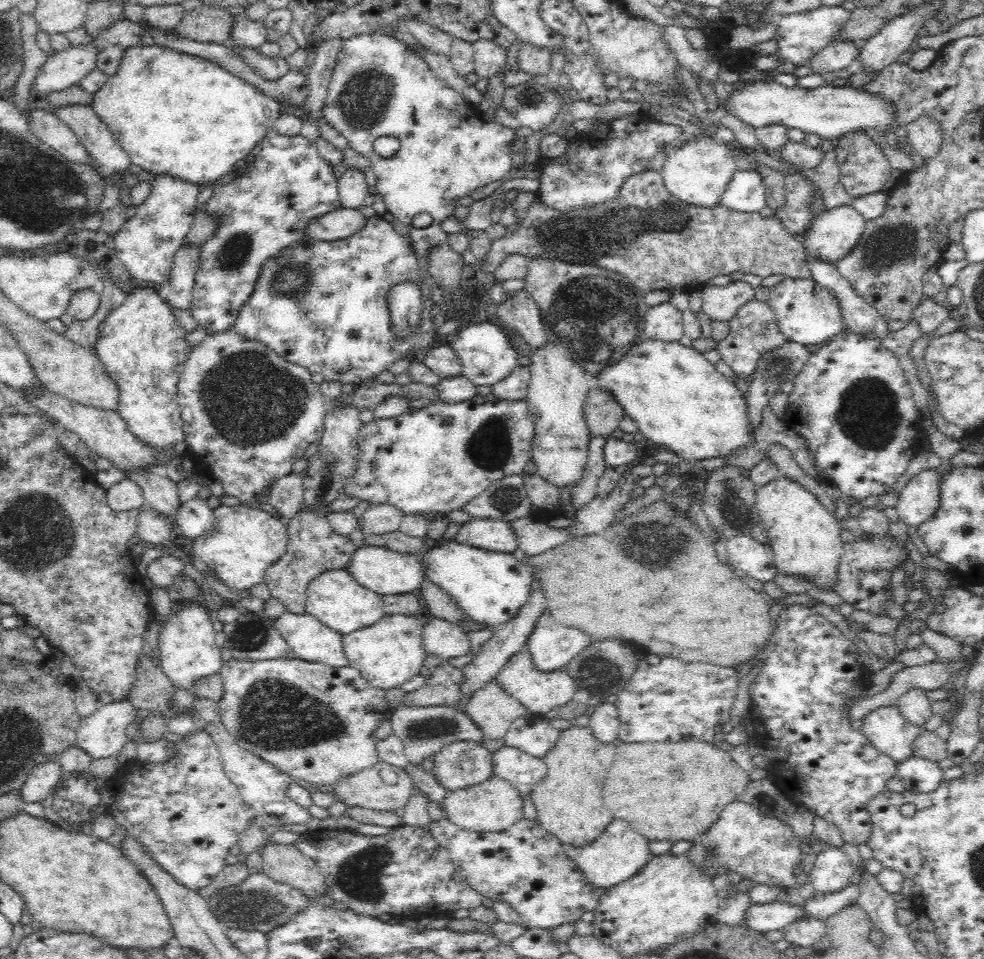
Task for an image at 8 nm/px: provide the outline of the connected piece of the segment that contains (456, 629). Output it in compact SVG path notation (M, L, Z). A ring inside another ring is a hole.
M423 617L422 644L425 651L436 654L442 661L446 658L464 656L470 648L468 631L459 623L451 623L438 617Z

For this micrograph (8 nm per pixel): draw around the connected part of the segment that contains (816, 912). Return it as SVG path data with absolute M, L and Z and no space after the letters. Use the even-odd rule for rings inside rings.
M852 885L845 887L841 892L815 892L812 899L803 904L803 910L808 916L826 920L828 916L836 915L849 905L857 903L858 896L859 887Z

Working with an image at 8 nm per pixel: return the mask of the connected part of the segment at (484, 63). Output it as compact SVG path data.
M478 40L472 44L474 72L479 77L489 79L502 70L507 52L490 40Z

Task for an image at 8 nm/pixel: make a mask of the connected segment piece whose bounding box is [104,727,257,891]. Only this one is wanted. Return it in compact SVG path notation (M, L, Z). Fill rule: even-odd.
M193 728L188 731L184 736L174 742L174 756L160 762L160 764L154 764L150 762L132 762L132 764L124 764L118 768L116 774L113 777L108 778L104 783L105 794L107 798L106 812L116 823L116 828L124 828L126 830L125 839L138 840L138 843L142 843L144 851L151 856L151 858L157 862L161 870L164 870L167 874L170 874L177 884L184 886L192 891L198 891L200 888L205 888L210 882L222 871L226 865L226 857L229 855L230 848L239 844L240 834L248 828L250 823L256 822L256 811L247 803L242 800L240 793L238 792L235 784L224 773L222 768L222 761L217 744L212 740L212 737L206 731L202 729Z

